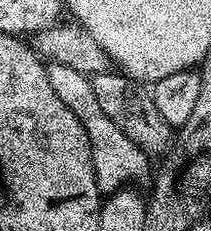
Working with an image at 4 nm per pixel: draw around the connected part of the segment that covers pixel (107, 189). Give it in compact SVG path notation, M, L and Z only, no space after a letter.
M52 63L48 66L48 71L51 87L55 87L55 95L59 95L59 99L63 99L63 103L67 103L71 111L75 111L79 123L83 123L91 147L97 187L102 194L116 193L130 183L137 183L133 181L143 180L149 173L150 154L131 139L127 139L127 135L123 135L123 131L119 131L119 127L115 127L115 123L111 123L107 115L103 115L99 99L95 99L92 80L86 74L75 71L75 67L66 67L64 63Z

